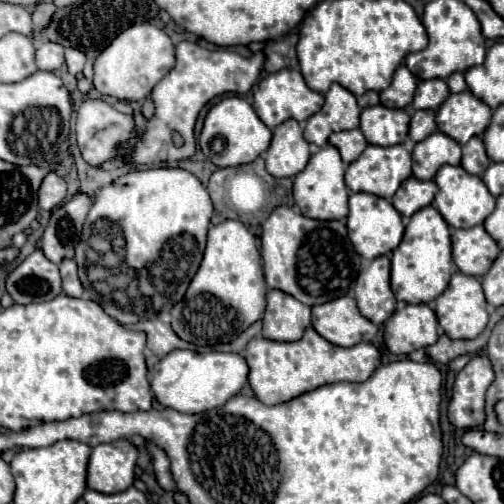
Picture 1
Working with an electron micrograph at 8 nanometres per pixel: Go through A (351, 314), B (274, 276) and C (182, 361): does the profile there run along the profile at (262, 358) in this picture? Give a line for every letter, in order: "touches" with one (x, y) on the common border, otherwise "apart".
A: touches (334, 343)
B: apart
C: touches (248, 367)

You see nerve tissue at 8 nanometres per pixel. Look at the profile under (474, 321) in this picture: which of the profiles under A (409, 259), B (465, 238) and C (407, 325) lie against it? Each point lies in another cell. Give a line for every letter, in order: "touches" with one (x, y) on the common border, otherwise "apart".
A: touches (445, 287)
B: touches (467, 273)
C: touches (436, 317)

